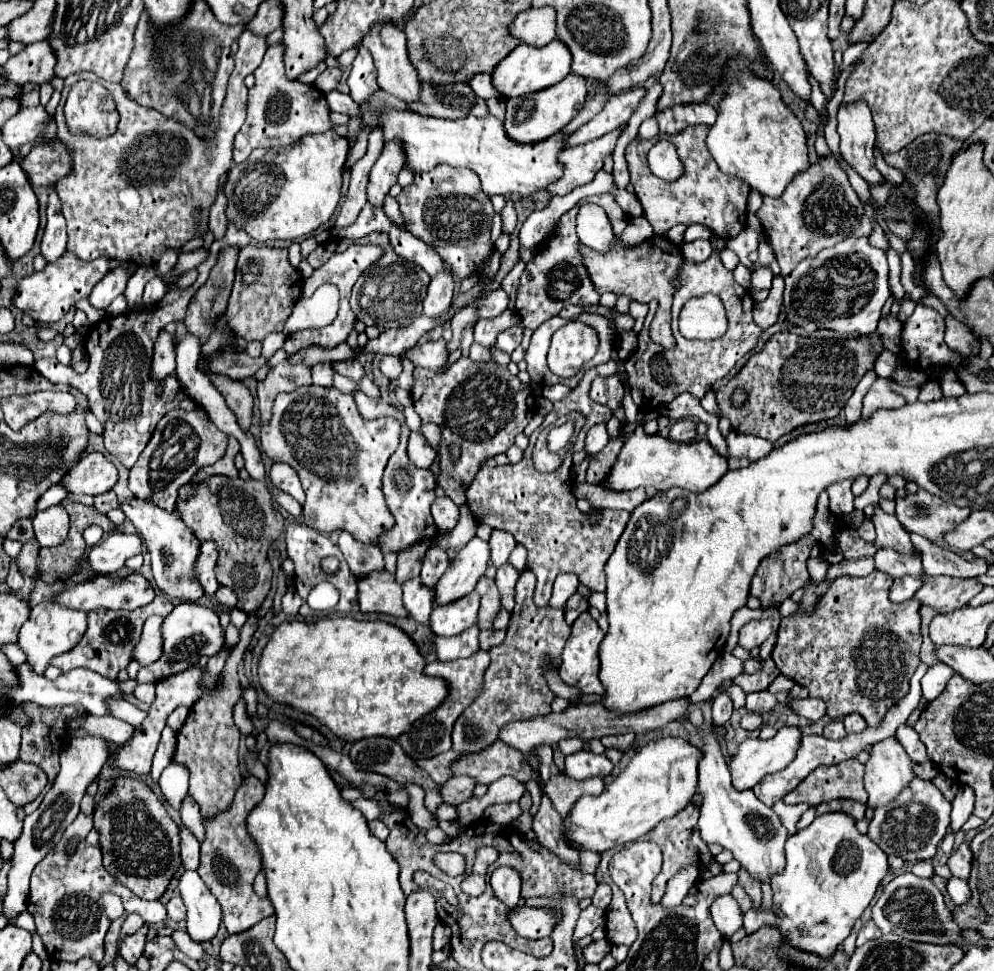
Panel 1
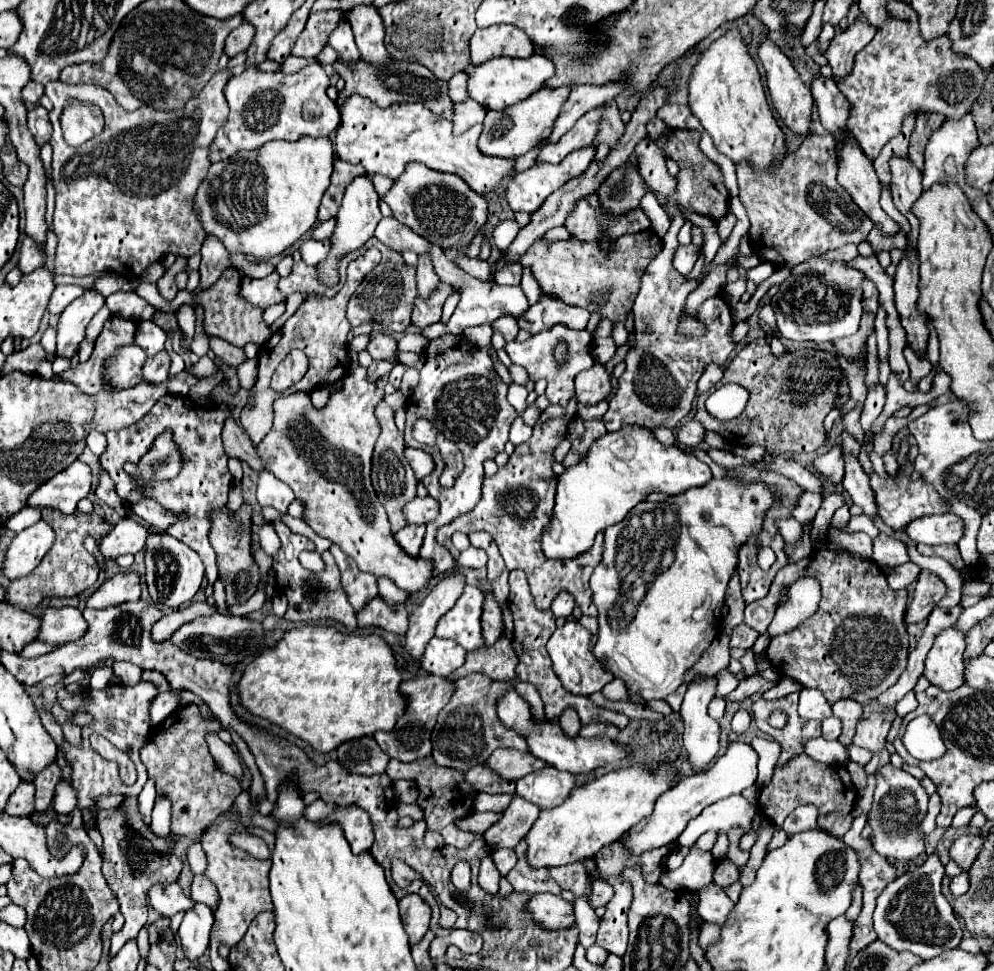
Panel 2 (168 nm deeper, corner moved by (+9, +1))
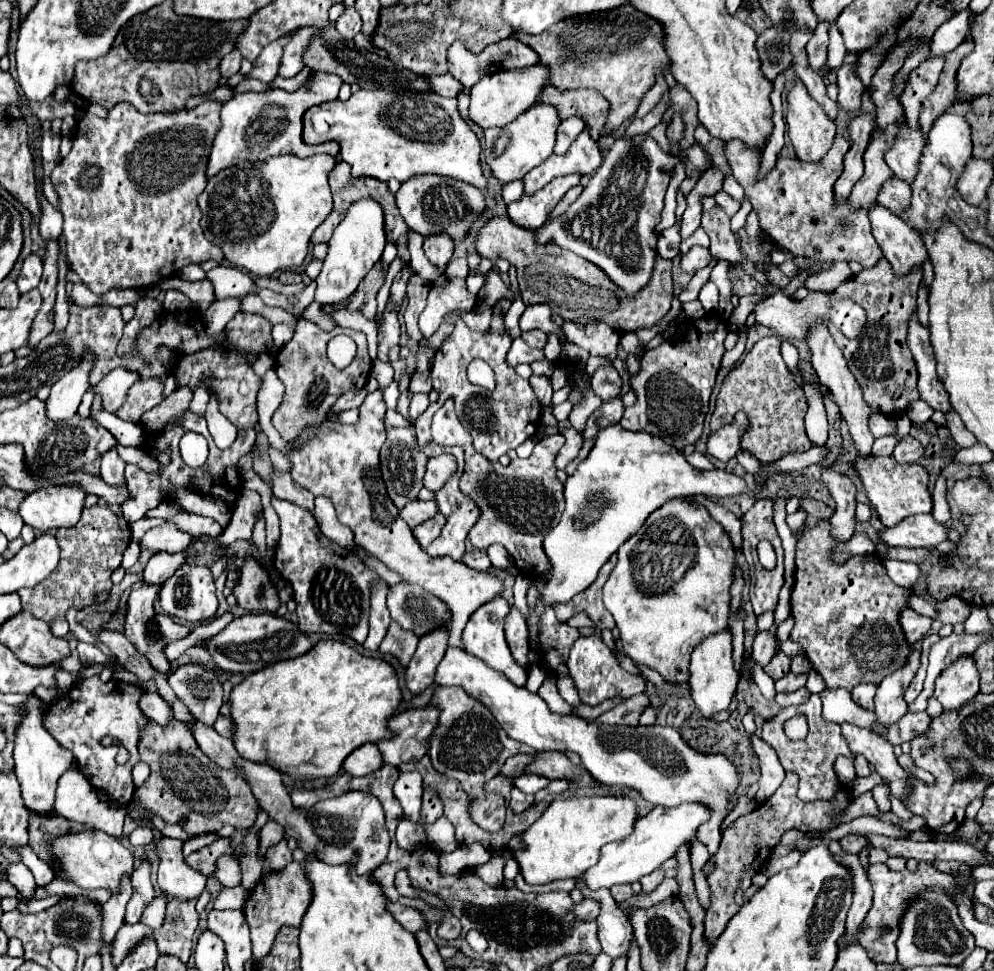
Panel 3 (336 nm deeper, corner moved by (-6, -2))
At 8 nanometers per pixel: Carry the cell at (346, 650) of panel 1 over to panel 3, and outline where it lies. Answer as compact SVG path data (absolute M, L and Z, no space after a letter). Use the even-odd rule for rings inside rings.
M322 639L318 643L314 643L314 647L300 655L300 657L294 657L290 661L278 661L274 665L268 665L256 673L250 673L242 683L238 683L232 693L230 693L230 703L232 703L232 721L236 725L236 737L234 737L234 747L236 751L244 757L244 759L250 759L250 761L256 761L256 763L270 763L272 767L280 769L280 771L286 771L290 773L294 779L302 779L302 777L330 777L330 775L336 775L338 769L342 767L342 761L354 751L358 749L360 745L364 743L378 743L380 739L390 739L392 737L392 731L388 727L388 719L396 713L396 709L400 707L402 703L402 691L400 691L400 685L398 685L398 675L396 675L396 669L384 661L384 659L378 659L378 657L368 657L368 655L360 655L354 647L346 645L346 643L340 643L340 641L330 641L330 639Z

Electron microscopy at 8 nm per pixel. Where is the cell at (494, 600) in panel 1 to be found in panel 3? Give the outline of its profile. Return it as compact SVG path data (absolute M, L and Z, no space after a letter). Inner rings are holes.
M510 607L504 631L506 631L506 641L512 651L512 657L516 659L516 663L520 663L524 667L528 661L526 655L528 655L528 647L530 647L528 645L528 627L516 607Z

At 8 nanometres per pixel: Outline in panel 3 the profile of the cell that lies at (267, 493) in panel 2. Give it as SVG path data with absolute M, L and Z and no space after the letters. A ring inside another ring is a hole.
M272 497L272 507L280 517L281 533L274 553L274 565L294 591L300 631L330 635L344 633L356 643L364 643L368 637L370 613L368 587L372 579L378 579L378 575L370 571L352 551L328 541L318 531L316 519L308 509L278 497Z

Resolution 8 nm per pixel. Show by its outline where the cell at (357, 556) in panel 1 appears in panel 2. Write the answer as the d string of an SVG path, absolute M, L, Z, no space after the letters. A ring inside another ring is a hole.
M337 544L331 546L331 554L335 556L335 562L341 570L343 588L357 614L357 612L361 612L361 608L365 608L365 604L369 600L373 600L377 596L377 576L359 570L357 564L351 562L349 556L345 556L345 552L341 552L341 548L337 548Z

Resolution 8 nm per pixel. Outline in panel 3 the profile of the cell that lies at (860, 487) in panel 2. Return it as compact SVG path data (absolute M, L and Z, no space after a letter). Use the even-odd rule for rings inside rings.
M812 327L810 335L812 335L814 339L808 339L806 343L808 343L810 351L812 351L812 367L814 367L814 371L818 373L820 383L826 385L826 387L830 389L830 393L834 395L834 401L836 401L836 405L840 407L840 415L842 415L842 419L846 421L846 425L848 425L848 429L850 429L852 441L854 441L854 445L856 445L856 449L858 449L858 455L860 455L860 457L868 457L868 455L872 453L872 443L874 443L874 435L872 435L870 429L868 429L868 417L870 417L874 411L872 411L872 407L864 401L862 389L860 389L856 377L852 375L852 371L848 369L848 363L846 363L842 351L834 345L834 339L832 339L830 331L828 331L826 327Z

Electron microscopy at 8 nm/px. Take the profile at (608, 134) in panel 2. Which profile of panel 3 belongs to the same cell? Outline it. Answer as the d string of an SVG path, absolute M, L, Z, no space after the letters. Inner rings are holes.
M548 83L544 87L542 103L552 103L560 111L560 119L578 115L586 119L588 129L592 129L592 137L598 141L602 137L604 119L610 111L610 103L594 89L572 89L572 91L558 91Z

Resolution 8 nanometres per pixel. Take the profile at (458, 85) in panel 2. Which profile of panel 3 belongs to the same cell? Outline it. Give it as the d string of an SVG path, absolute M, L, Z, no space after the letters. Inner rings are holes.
M450 73L448 75L434 75L428 77L428 83L432 83L432 89L442 95L442 97L458 97L460 93L464 93L464 85L458 83Z

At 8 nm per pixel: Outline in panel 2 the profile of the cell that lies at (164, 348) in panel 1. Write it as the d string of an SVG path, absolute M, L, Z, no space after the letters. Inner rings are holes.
M137 346L117 348L113 356L109 356L109 364L105 364L105 380L113 384L113 390L133 388L141 382L141 368L147 356Z

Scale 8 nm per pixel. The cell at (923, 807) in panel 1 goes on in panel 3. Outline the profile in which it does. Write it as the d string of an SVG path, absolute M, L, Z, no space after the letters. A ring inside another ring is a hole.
M842 723L842 735L850 747L852 753L860 753L868 759L868 763L872 763L874 767L878 767L878 775L888 781L890 793L898 799L908 797L908 783L912 779L912 773L904 771L898 761L896 755L892 751L892 743L884 737L872 735L868 729L856 727L852 723Z

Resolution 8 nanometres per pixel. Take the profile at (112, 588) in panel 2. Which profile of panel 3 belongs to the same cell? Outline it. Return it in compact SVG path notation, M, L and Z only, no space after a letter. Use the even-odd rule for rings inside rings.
M156 553L144 569L144 583L158 585L166 581L186 559L188 553Z

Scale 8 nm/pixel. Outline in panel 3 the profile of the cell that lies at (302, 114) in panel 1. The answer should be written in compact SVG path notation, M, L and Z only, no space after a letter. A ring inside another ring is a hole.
M316 71L312 73L312 79L308 79L306 85L298 89L296 93L288 93L282 89L268 89L262 93L254 93L254 91L236 93L230 101L222 105L222 129L218 131L216 143L212 145L212 153L208 161L208 177L246 159L264 161L268 157L284 155L284 153L294 153L298 157L328 153L336 157L340 151L336 141L308 145L302 139L302 117L306 109L310 109L312 105L334 101L338 97L340 85L342 85L342 79L338 75Z

